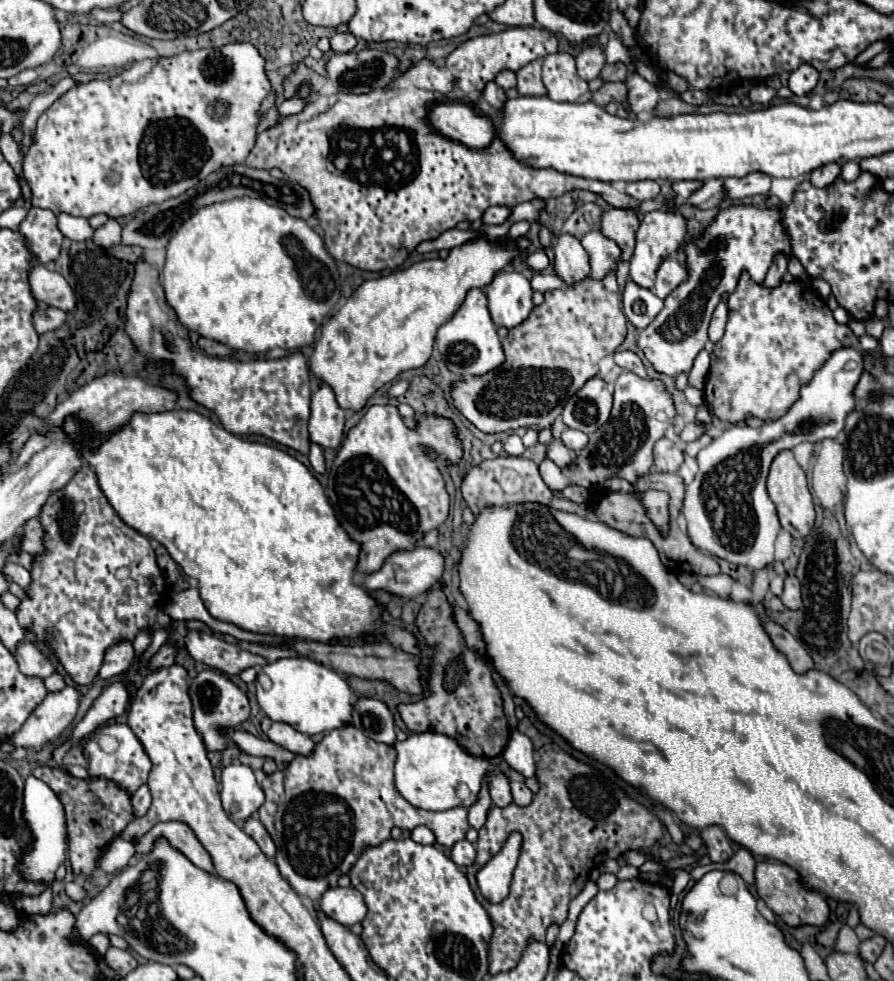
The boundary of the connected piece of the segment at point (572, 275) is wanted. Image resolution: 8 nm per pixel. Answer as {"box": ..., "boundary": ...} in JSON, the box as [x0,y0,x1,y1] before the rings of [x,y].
{"box":[554,234,590,286],"boundary":[[[570,234],[558,236],[558,242],[554,246],[554,256],[556,256],[554,270],[568,286],[582,282],[590,274],[588,254],[578,238]]]}

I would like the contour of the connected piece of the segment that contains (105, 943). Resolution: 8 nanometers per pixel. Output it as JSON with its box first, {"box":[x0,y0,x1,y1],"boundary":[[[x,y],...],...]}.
{"box":[88,934,110,958],"boundary":[[[96,934],[96,936],[90,938],[88,946],[90,946],[90,950],[92,950],[96,956],[102,958],[102,956],[106,954],[106,950],[110,948],[110,938],[108,938],[108,934]]]}

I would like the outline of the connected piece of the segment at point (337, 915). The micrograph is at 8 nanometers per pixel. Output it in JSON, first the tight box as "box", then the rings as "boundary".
{"box":[318,888,366,926],"boundary":[[[330,888],[324,892],[324,896],[318,902],[318,908],[332,920],[336,920],[342,926],[352,926],[362,922],[366,916],[366,904],[362,894],[358,890],[350,888]]]}

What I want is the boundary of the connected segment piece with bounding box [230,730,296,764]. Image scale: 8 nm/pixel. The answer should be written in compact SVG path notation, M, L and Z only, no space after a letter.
M236 730L230 738L234 740L234 744L240 746L240 750L244 750L246 754L252 754L252 756L274 758L276 762L286 762L286 764L292 762L292 760L296 758L294 752L290 752L290 750L286 750L286 748L280 748L280 746L276 746L276 744L270 742L270 740L256 738L256 736L248 734L248 732L240 732L240 730Z

